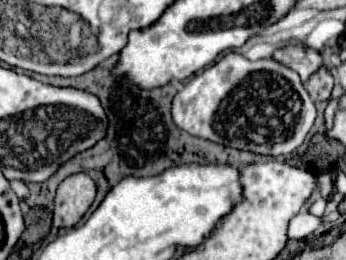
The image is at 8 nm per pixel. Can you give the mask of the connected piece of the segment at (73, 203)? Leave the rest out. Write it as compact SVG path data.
M76 173L66 177L54 199L54 225L56 227L74 227L84 213L90 209L96 197L94 179L86 173Z

